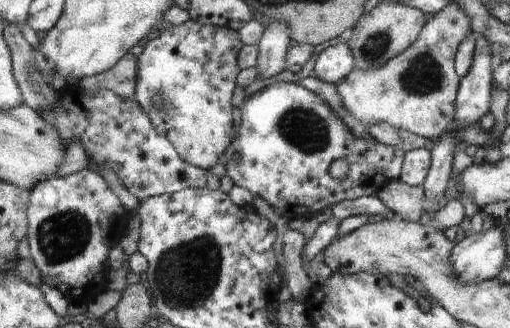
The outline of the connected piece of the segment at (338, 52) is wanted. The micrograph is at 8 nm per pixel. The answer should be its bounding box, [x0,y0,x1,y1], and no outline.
[312,43,354,84]

